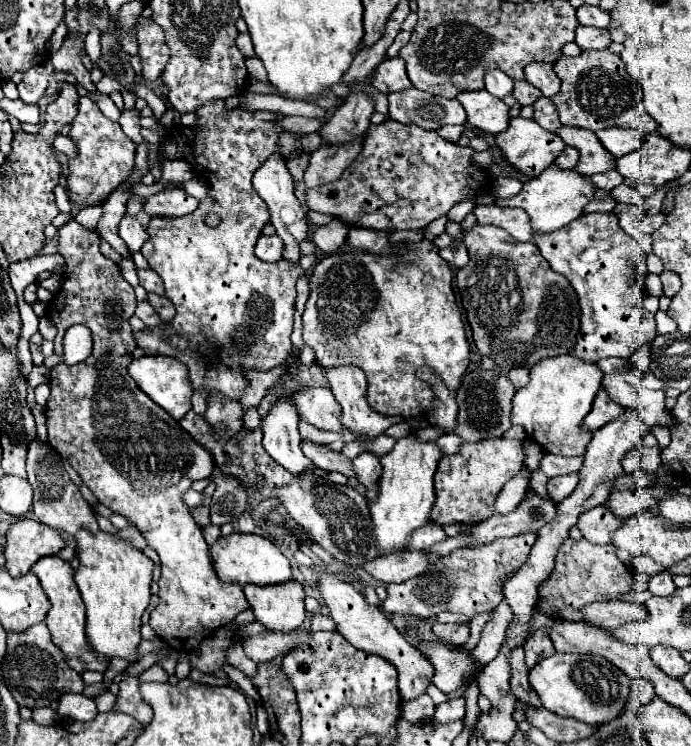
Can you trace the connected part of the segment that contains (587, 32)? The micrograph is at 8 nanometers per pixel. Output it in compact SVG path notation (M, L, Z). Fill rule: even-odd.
M578 27L576 29L576 43L580 49L606 49L612 39L608 29L596 29L596 27Z

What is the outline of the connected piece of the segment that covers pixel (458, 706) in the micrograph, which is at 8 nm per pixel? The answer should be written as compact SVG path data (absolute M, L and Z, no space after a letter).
M456 697L436 705L436 715L434 715L436 723L448 723L456 719L464 719L464 697Z

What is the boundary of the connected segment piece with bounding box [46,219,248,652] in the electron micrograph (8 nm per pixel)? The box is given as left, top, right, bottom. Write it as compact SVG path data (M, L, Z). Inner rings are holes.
M72 219L72 221L68 221L64 227L58 229L58 237L60 237L60 239L58 239L58 253L66 259L66 273L64 273L62 289L58 291L58 295L56 295L56 299L52 301L50 311L48 311L48 319L58 327L58 335L56 335L56 339L54 339L56 355L62 355L62 339L64 339L64 333L66 333L72 325L76 325L76 323L86 325L86 327L92 331L94 351L92 351L92 355L90 355L86 361L82 361L82 363L78 363L78 365L72 365L72 367L70 367L70 365L66 365L66 363L58 363L58 365L50 371L50 391L52 391L52 393L50 393L50 399L48 399L48 405L46 405L48 443L76 469L76 473L80 475L80 479L84 481L84 485L88 485L88 489L98 497L98 501L104 503L112 513L118 513L118 515L126 517L126 519L130 521L130 525L134 525L134 527L144 535L146 543L160 555L160 561L162 561L162 563L160 563L160 565L162 565L162 577L160 577L160 581L158 581L158 585L160 585L160 589L158 589L160 603L158 603L158 607L156 607L156 609L152 611L152 615L150 615L150 627L156 631L156 635L158 635L168 647L178 650L179 652L184 652L184 649L186 652L192 652L198 649L200 641L202 641L204 637L208 637L210 633L214 633L218 627L222 627L222 625L234 621L234 617L236 617L238 613L242 613L244 609L248 609L248 601L246 601L246 597L244 597L244 593L242 593L242 587L240 587L240 585L226 585L226 583L222 583L222 581L218 579L218 575L214 573L208 543L206 543L204 537L202 537L200 525L192 519L192 515L190 515L186 503L182 501L182 495L190 489L190 485L192 485L194 481L210 477L210 473L212 473L212 469L214 469L214 461L212 461L212 455L210 455L202 445L198 445L198 443L178 425L176 419L172 419L172 417L170 417L164 409L160 409L156 403L150 403L148 395L136 387L136 382L128 374L128 365L132 363L132 351L138 347L138 345L136 345L136 339L134 339L134 333L132 333L132 327L130 327L130 323L128 323L128 319L134 315L134 309L136 309L136 297L134 297L132 285L120 275L118 265L116 265L114 261L106 259L106 257L100 253L100 247L98 247L98 245L100 245L100 237L98 237L98 233L96 233L96 231L90 231L90 229L84 229L82 225L78 225L78 223Z

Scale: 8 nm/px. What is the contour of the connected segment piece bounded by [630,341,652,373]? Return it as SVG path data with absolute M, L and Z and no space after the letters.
M652 341L639 347L636 352L632 354L632 357L630 357L630 359L634 361L634 365L636 365L636 368L639 369L642 373L645 373L649 369L651 361L651 345Z

